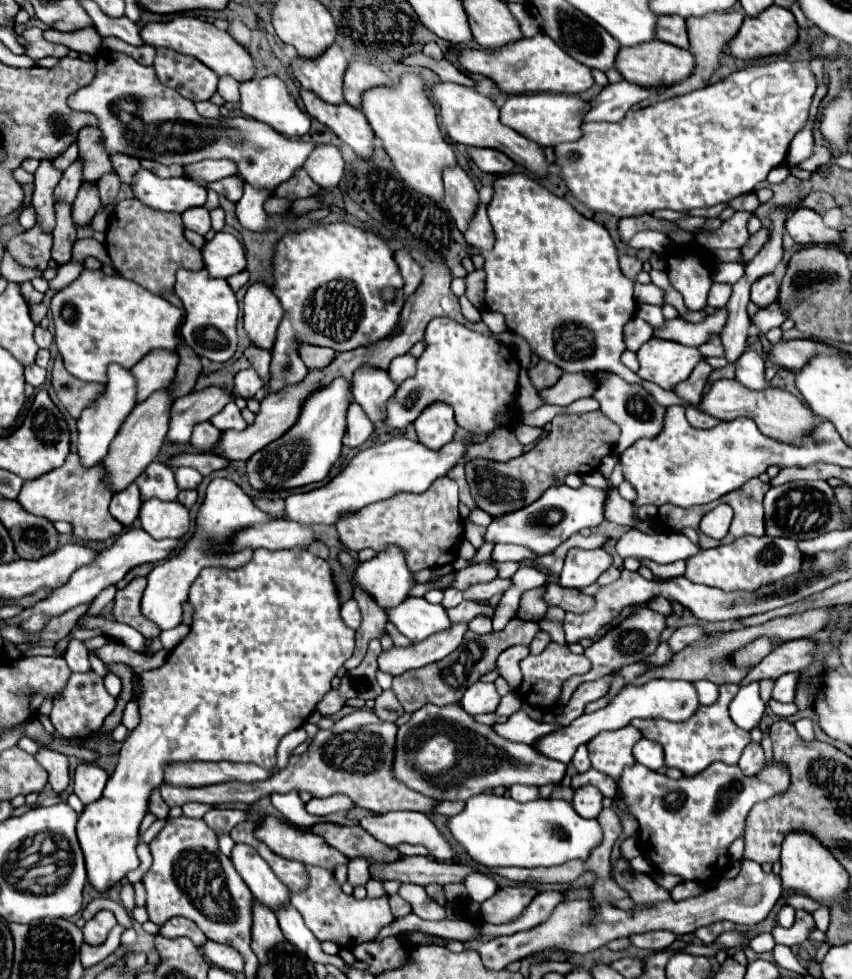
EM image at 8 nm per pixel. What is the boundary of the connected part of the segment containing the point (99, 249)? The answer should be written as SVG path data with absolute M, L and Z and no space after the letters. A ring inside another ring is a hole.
M93 238L77 240L73 245L71 260L83 262L89 256L95 257L102 264L112 267L112 262L104 244Z

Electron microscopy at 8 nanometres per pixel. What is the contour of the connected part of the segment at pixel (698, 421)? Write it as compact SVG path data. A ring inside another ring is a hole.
M688 406L686 408L686 418L688 418L688 422L694 426L694 428L714 428L720 420L718 418L712 418L710 414L704 414L704 412L700 412L698 408L694 408L694 406Z

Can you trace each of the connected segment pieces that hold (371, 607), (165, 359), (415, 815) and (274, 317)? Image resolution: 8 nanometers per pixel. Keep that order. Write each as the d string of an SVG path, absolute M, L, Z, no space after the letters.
M360 586L354 588L354 598L362 610L362 626L356 630L356 646L352 658L344 664L346 670L359 666L367 651L368 642L372 638L384 636L388 624L386 612L376 604L376 600L368 592L360 590Z
M150 350L134 368L132 374L138 380L138 402L148 398L152 392L168 386L176 376L180 362L174 350Z
M388 812L384 816L370 816L362 818L360 826L368 830L376 840L396 846L402 842L426 846L428 852L436 860L450 860L454 858L450 844L444 836L436 830L436 826L420 812Z
M262 280L250 284L244 298L244 328L252 344L270 350L282 318L284 310L272 288Z

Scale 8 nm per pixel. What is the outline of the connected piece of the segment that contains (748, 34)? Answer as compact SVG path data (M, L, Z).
M774 4L760 18L746 16L728 48L740 60L784 54L798 40L798 30L794 14Z

